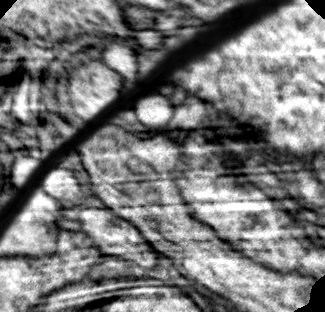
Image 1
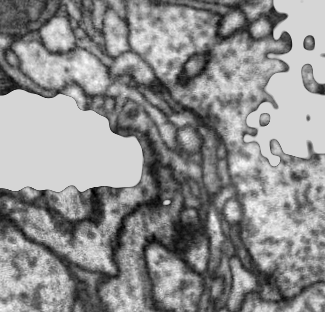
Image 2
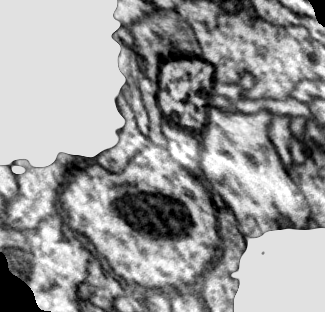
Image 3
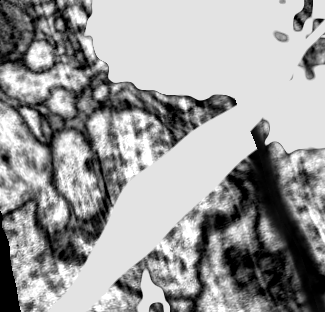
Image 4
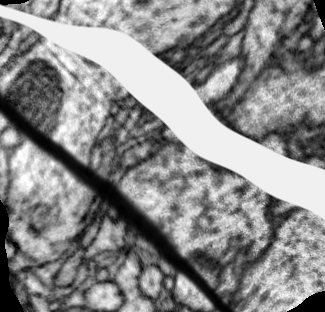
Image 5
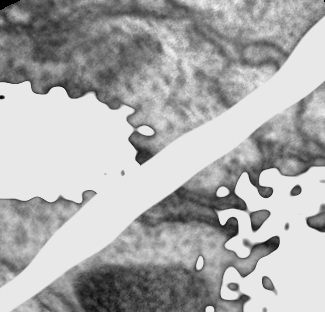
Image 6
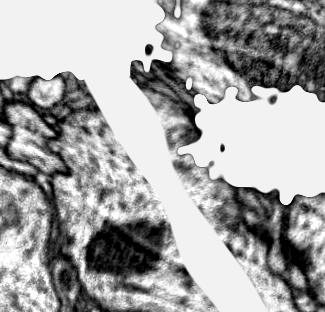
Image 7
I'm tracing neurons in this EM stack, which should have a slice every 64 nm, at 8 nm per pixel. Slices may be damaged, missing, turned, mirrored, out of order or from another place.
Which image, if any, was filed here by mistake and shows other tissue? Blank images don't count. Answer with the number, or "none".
3

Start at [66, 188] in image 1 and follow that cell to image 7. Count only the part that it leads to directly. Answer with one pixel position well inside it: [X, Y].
[45, 93]

